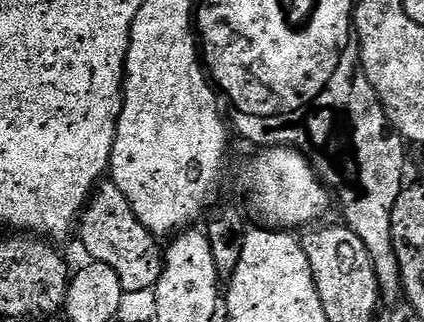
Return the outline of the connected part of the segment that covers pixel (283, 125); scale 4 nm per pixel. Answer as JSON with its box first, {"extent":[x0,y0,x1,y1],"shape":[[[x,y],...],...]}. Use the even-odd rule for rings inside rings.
{"extent":[229,17,407,305],"shape":[[[351,17],[347,21],[347,39],[345,39],[343,47],[341,47],[341,49],[339,49],[339,53],[337,53],[337,61],[335,61],[335,65],[333,65],[333,69],[331,69],[329,77],[327,77],[327,79],[325,79],[325,83],[323,83],[323,85],[317,89],[317,93],[315,93],[315,95],[311,95],[311,97],[309,97],[307,101],[303,101],[301,105],[297,105],[297,107],[293,107],[293,109],[285,109],[285,111],[275,111],[275,113],[251,113],[251,111],[246,111],[245,109],[239,108],[238,101],[230,101],[229,111],[233,116],[233,119],[231,118],[231,123],[234,127],[234,130],[236,127],[238,133],[243,138],[247,139],[251,143],[255,143],[255,146],[258,148],[304,147],[303,145],[307,145],[311,141],[311,149],[313,152],[315,152],[315,157],[313,156],[315,171],[318,173],[320,181],[322,181],[323,184],[327,186],[328,190],[333,191],[334,196],[336,193],[341,211],[345,217],[343,218],[344,224],[353,230],[359,238],[361,238],[362,243],[364,243],[364,246],[370,255],[374,271],[376,273],[377,282],[379,284],[380,296],[382,297],[382,300],[384,302],[386,300],[387,302],[391,303],[390,305],[393,305],[400,300],[398,297],[402,296],[403,288],[401,282],[400,263],[398,261],[398,255],[396,254],[396,249],[394,249],[394,241],[392,239],[392,211],[395,201],[405,185],[403,173],[405,171],[405,147],[407,147],[407,145],[404,141],[404,138],[398,132],[392,130],[386,109],[383,108],[382,102],[379,101],[375,89],[372,88],[371,85],[361,84],[359,71],[351,71],[351,61],[360,61],[359,49],[351,49],[351,43],[353,43],[353,41],[359,41],[359,37],[356,35],[354,18]]]}

